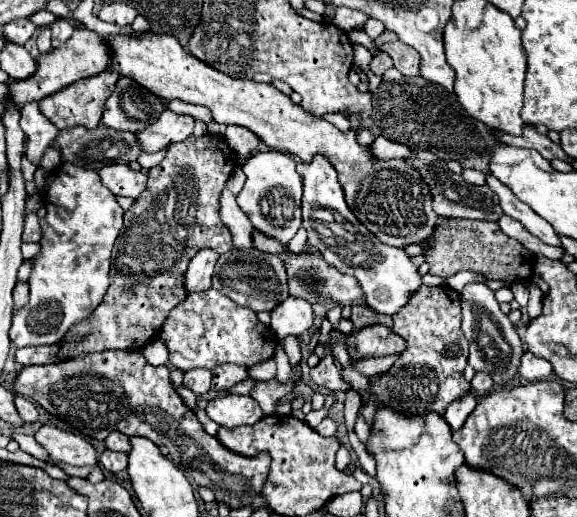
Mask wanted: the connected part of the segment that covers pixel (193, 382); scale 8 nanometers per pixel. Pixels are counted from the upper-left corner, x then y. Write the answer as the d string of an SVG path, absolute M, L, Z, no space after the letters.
M193 369L183 377L183 385L191 389L195 395L203 395L211 389L211 371L209 369Z

